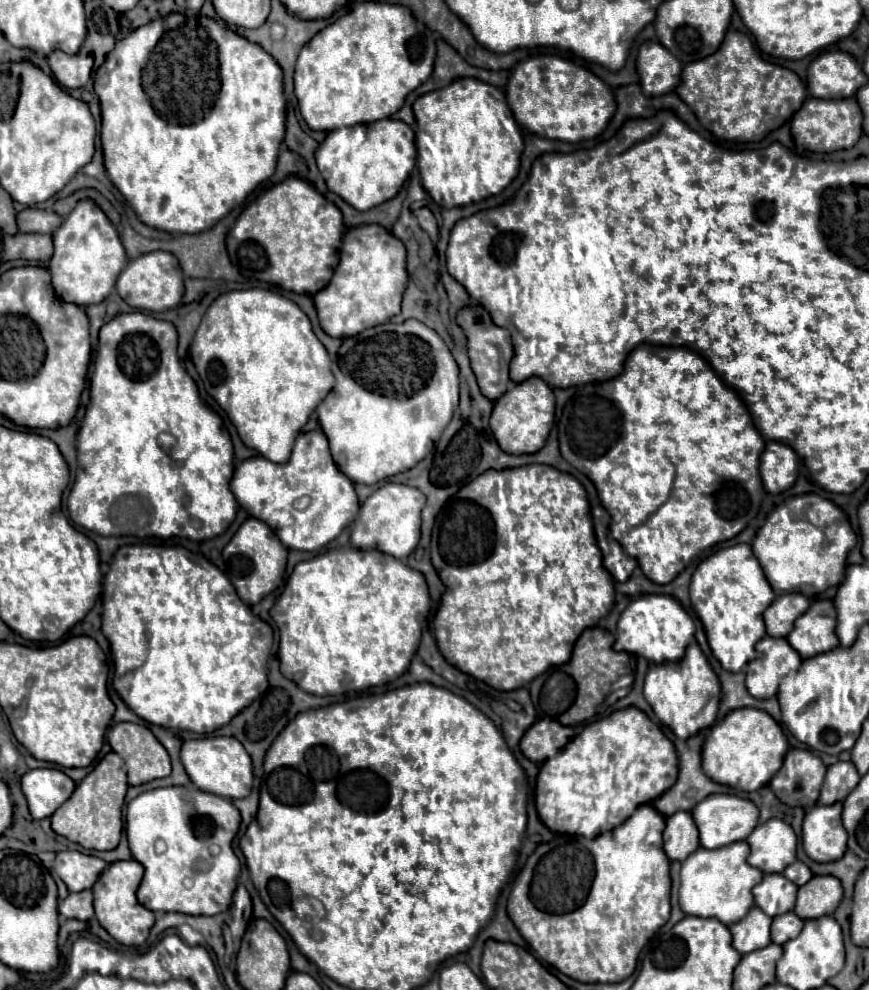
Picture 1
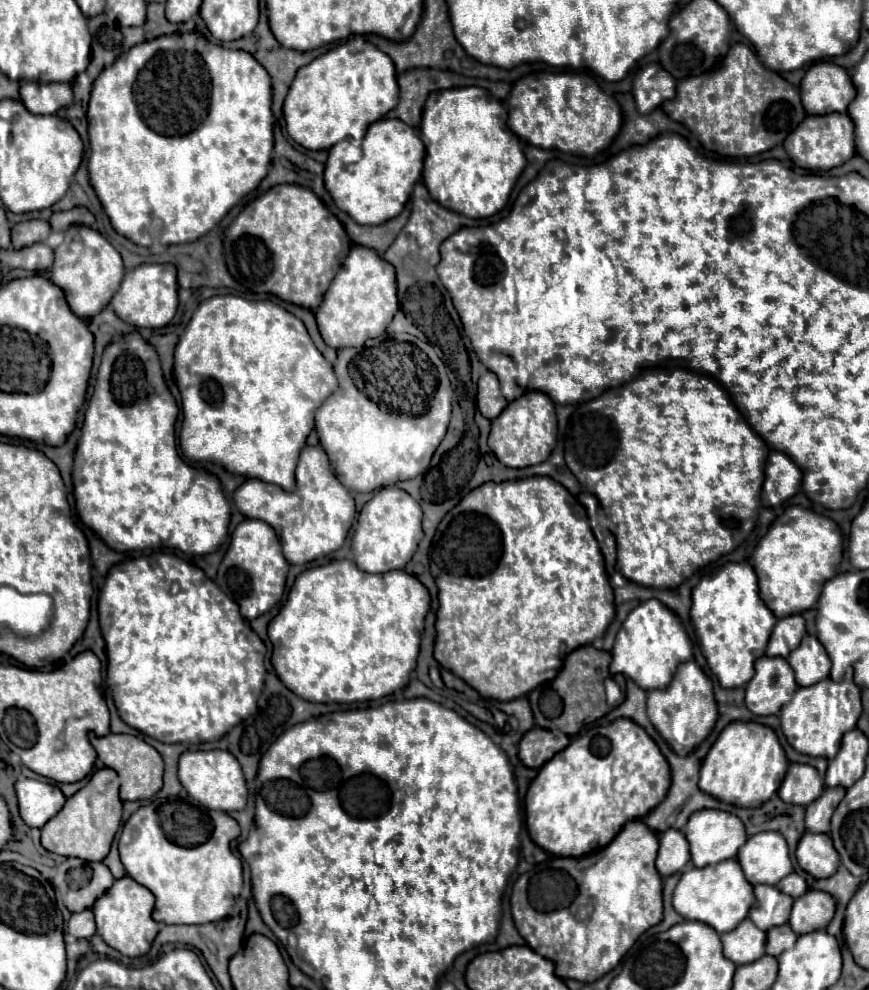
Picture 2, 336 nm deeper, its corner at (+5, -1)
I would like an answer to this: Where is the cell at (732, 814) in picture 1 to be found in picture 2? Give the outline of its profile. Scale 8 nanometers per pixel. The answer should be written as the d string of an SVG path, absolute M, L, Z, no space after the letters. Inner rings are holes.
M702 809L702 811L692 813L692 817L688 819L688 825L684 827L684 835L690 843L690 855L696 867L704 867L704 865L718 863L722 859L736 857L740 845L744 845L744 841L748 839L740 817L728 811L720 811L720 809Z

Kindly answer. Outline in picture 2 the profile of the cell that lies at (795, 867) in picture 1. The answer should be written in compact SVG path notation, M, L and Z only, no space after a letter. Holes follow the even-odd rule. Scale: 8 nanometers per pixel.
M790 873L788 877L784 877L780 883L778 883L778 889L790 897L800 897L802 893L808 891L808 885L804 881L804 877L800 877L798 873Z

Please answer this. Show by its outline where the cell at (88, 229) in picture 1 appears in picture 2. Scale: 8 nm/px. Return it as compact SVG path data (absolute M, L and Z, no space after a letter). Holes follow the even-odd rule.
M86 225L68 227L62 245L56 247L54 253L55 259L50 269L50 281L64 291L70 309L80 319L90 319L98 315L110 303L112 293L116 293L124 277L120 253L96 229L86 227Z

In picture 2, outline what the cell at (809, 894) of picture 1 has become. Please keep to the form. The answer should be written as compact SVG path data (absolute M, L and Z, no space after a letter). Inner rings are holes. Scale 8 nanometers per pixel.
M808 889L794 901L788 923L798 935L816 929L826 929L826 925L834 917L834 911L836 911L836 901L830 893Z

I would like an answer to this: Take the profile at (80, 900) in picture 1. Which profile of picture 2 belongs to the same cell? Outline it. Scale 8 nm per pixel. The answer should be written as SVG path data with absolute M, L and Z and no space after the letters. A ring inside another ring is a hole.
M84 909L80 913L72 913L70 921L68 921L68 929L74 937L84 937L90 939L96 933L96 925L94 925L94 913L90 909Z

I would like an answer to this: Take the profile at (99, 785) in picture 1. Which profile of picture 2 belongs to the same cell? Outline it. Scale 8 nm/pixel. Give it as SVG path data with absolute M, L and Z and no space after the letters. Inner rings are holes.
M98 769L86 787L82 787L78 793L66 799L64 809L48 821L42 829L42 845L58 855L66 857L78 857L84 861L102 861L112 845L112 839L120 827L122 821L122 801L118 797L120 781L118 773L114 769Z

